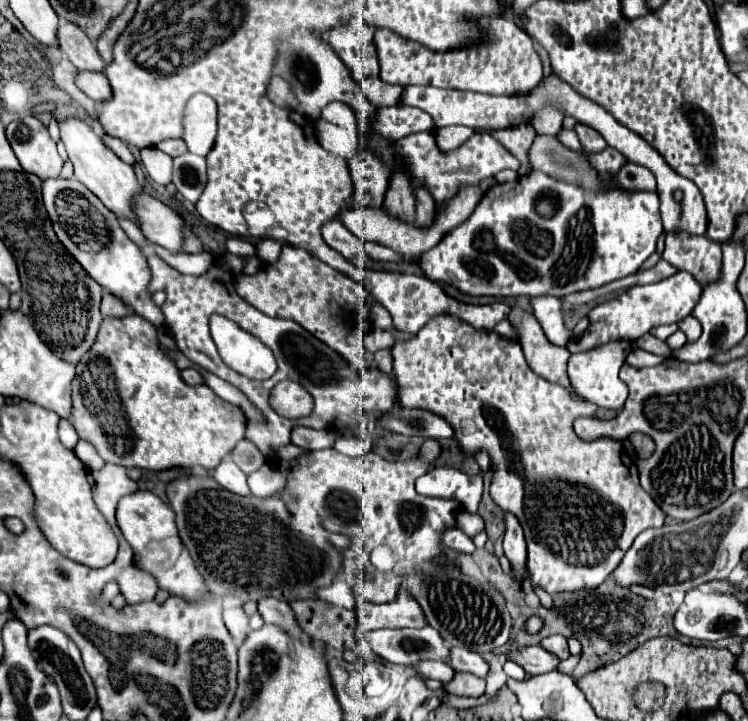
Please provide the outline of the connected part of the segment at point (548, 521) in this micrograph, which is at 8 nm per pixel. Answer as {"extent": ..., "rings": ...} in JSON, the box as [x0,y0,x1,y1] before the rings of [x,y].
{"extent":[392,314,666,594],"rings":[[[440,314],[438,318],[432,318],[424,330],[420,330],[414,338],[404,340],[404,342],[396,342],[392,348],[392,356],[394,356],[394,374],[398,376],[398,384],[400,384],[400,402],[402,406],[414,406],[414,408],[428,408],[436,414],[442,414],[454,428],[456,432],[456,440],[460,442],[460,446],[468,452],[474,454],[478,448],[488,450],[490,460],[494,462],[494,478],[492,478],[492,486],[490,486],[490,496],[494,498],[494,502],[504,510],[514,514],[524,528],[524,536],[526,536],[526,544],[528,544],[528,568],[530,568],[530,580],[532,586],[540,586],[544,588],[548,594],[556,594],[556,592],[576,592],[576,590],[584,590],[584,588],[596,588],[600,586],[608,574],[618,566],[618,562],[622,560],[622,556],[626,554],[626,550],[632,546],[634,538],[646,530],[646,528],[660,528],[664,526],[666,514],[658,508],[658,504],[650,498],[650,494],[646,494],[640,486],[638,480],[638,470],[636,464],[632,462],[630,454],[626,452],[624,444],[612,438],[598,438],[594,442],[584,442],[582,438],[578,438],[572,430],[572,422],[578,416],[592,416],[596,406],[590,402],[574,402],[566,390],[562,390],[562,386],[552,384],[548,380],[544,380],[542,376],[534,374],[526,360],[519,342],[514,340],[506,340],[498,334],[494,334],[492,330],[476,330],[474,326],[470,326],[468,322],[458,322],[458,318],[450,318],[448,314]]]}

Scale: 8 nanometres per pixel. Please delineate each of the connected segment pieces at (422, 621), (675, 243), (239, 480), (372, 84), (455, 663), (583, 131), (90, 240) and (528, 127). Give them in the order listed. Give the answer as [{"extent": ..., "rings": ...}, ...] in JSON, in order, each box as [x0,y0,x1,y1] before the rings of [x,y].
[{"extent":[356,590,426,632],"rings":[[[400,590],[394,602],[372,604],[362,598],[356,600],[358,628],[362,632],[380,630],[380,628],[422,628],[426,626],[426,616],[408,590]]]},{"extent":[662,232,720,286],"rings":[[[668,232],[662,258],[678,270],[690,272],[702,286],[714,282],[720,276],[720,244],[708,240],[706,236]]]},{"extent":[212,456,250,496],"rings":[[[226,456],[214,470],[212,470],[212,476],[216,478],[216,482],[230,490],[230,492],[236,492],[236,494],[242,494],[242,496],[248,496],[250,490],[248,490],[248,484],[246,484],[246,474],[232,462],[230,456]]]},{"extent":[360,78,404,108],"rings":[[[366,78],[360,84],[364,96],[368,98],[370,104],[374,104],[376,108],[380,106],[396,106],[402,98],[402,90],[404,86],[390,86],[386,82],[382,82],[380,78]]]},{"extent":[450,648,490,678],"rings":[[[452,648],[450,666],[456,672],[470,672],[470,674],[474,674],[478,678],[486,678],[486,674],[490,670],[488,662],[478,652],[470,652],[466,648]]]},{"extent":[574,124,606,154],"rings":[[[576,124],[574,130],[576,130],[576,134],[578,134],[578,138],[580,138],[580,144],[582,144],[582,148],[584,148],[586,152],[592,154],[592,152],[600,152],[600,150],[606,148],[604,138],[602,138],[596,130],[592,130],[592,128],[584,126],[584,124]]]},{"extent":[42,178,166,328],"rings":[[[48,178],[42,184],[44,206],[48,216],[54,224],[54,230],[66,250],[82,264],[82,268],[108,292],[124,300],[136,314],[152,322],[156,328],[164,328],[166,320],[162,310],[152,302],[152,294],[148,292],[150,268],[142,250],[124,234],[116,216],[98,202],[86,186],[78,180],[64,180],[64,178]]]},{"extent":[491,122,536,176],"rings":[[[527,122],[513,126],[503,130],[494,130],[491,135],[502,144],[506,146],[518,160],[520,160],[520,176],[526,176],[530,172],[530,160],[528,160],[528,150],[532,146],[533,140],[536,136],[531,123]]]}]

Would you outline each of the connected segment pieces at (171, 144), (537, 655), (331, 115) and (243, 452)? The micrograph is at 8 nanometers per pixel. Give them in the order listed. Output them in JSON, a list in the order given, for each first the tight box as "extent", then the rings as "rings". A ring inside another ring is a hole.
[{"extent":[158,140,188,158],"rings":[[[164,140],[164,142],[158,144],[158,148],[160,148],[162,152],[166,152],[166,154],[170,154],[172,158],[176,158],[178,154],[188,152],[188,146],[186,146],[184,140]]]},{"extent":[508,646,560,676],"rings":[[[522,646],[508,654],[508,658],[518,662],[532,676],[552,672],[560,664],[560,660],[554,658],[554,654],[550,654],[548,650],[542,650],[542,646]]]},{"extent":[322,102,354,126],"rings":[[[330,102],[324,110],[322,110],[322,118],[326,122],[338,124],[338,126],[348,126],[354,124],[354,110],[350,110],[350,106],[346,106],[344,102]]]},{"extent":[230,440,262,472],"rings":[[[240,440],[236,444],[236,448],[230,452],[230,456],[234,458],[234,462],[246,472],[254,472],[262,466],[262,452],[254,446],[254,442],[246,442],[246,440]]]}]

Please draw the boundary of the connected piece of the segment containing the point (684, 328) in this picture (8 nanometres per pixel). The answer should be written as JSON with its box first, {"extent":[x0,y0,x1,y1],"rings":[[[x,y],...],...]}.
{"extent":[678,315,702,342],"rings":[[[691,315],[680,320],[680,322],[678,322],[678,328],[680,328],[680,330],[686,334],[688,342],[694,342],[694,340],[698,340],[698,338],[700,338],[700,334],[702,334],[700,322]]]}

